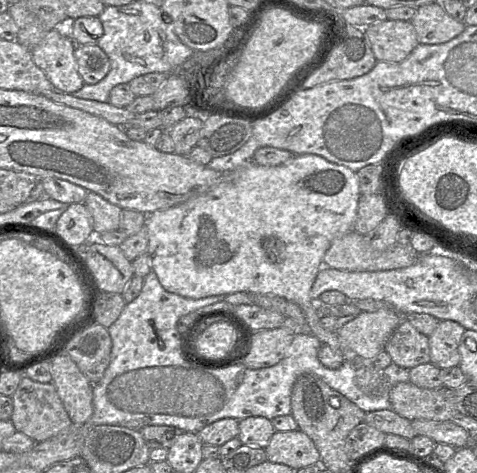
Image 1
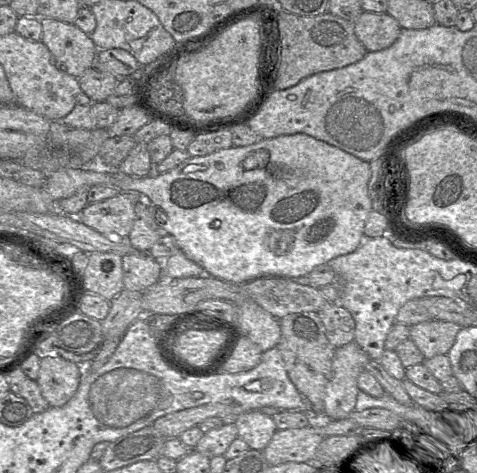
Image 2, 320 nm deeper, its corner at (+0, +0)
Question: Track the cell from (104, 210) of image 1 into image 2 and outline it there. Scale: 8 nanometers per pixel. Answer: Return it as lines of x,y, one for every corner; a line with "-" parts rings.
139,195
135,206
135,220
133,228
127,237
132,247
141,253
148,253
152,246
161,238
158,231
148,226
148,207
152,203
144,195

